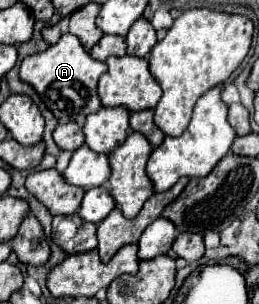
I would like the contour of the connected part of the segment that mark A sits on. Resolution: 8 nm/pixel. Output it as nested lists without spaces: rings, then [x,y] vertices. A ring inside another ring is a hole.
[[[63,34],[57,44],[49,46],[43,52],[27,56],[21,62],[19,76],[23,82],[29,82],[39,92],[41,100],[59,122],[79,122],[83,126],[85,118],[101,108],[97,82],[105,70],[105,62],[91,58],[91,54],[81,46],[77,36]]]

